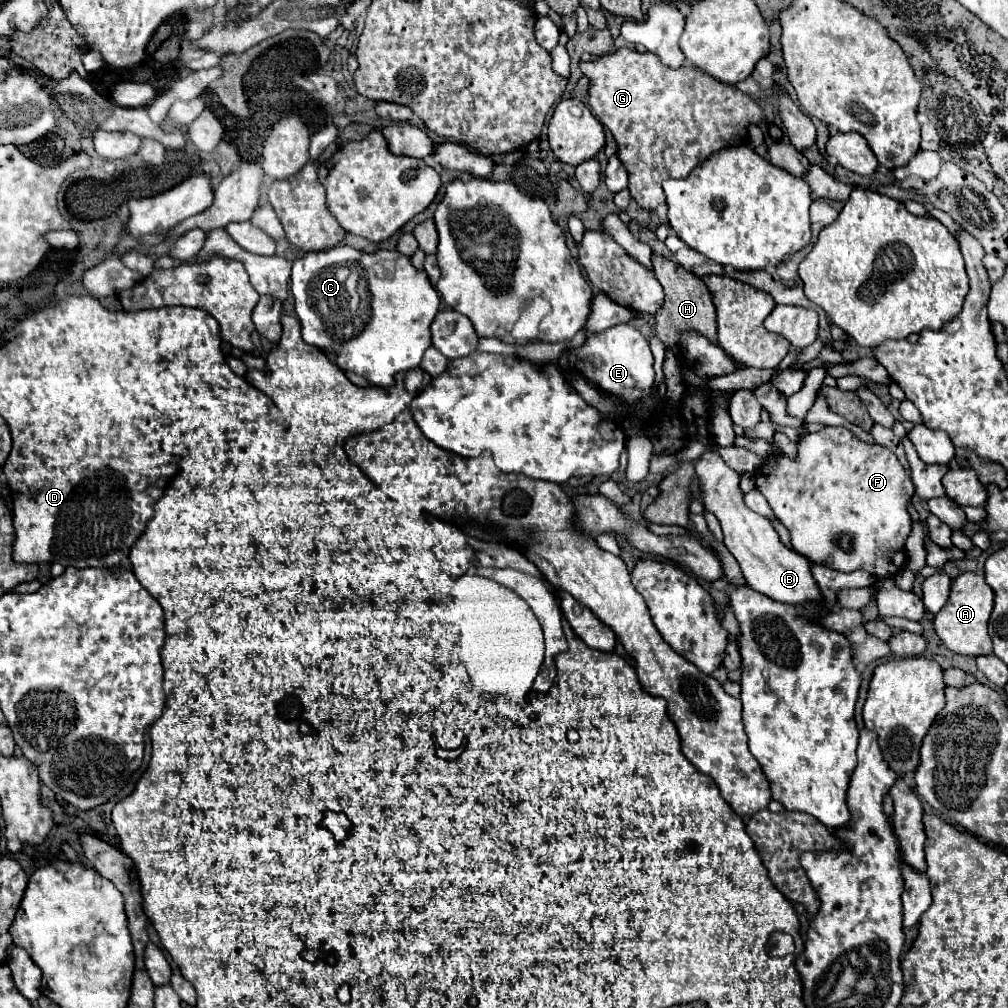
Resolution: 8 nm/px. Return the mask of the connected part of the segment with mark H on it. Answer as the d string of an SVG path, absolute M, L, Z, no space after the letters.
M652 254L652 270L658 278L658 282L664 286L664 306L658 312L658 316L654 318L654 326L652 326L652 334L662 340L664 346L674 346L678 342L678 334L682 330L696 330L702 336L710 338L710 342L716 342L716 310L712 304L712 296L706 288L706 284L702 282L702 278L698 278L694 272L682 268L680 264L660 256L660 254Z

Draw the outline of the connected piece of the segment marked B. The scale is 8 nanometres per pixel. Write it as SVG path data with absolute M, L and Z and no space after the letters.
M708 444L708 450L704 450L704 454L696 460L694 468L696 468L696 478L700 482L704 510L712 512L720 520L720 526L724 532L724 544L728 552L738 560L746 582L754 590L786 604L802 604L806 600L820 600L820 590L810 574L810 562L798 552L786 548L780 542L780 536L770 524L770 520L752 512L746 506L744 492L740 490L740 474L734 472L718 456L712 444Z

